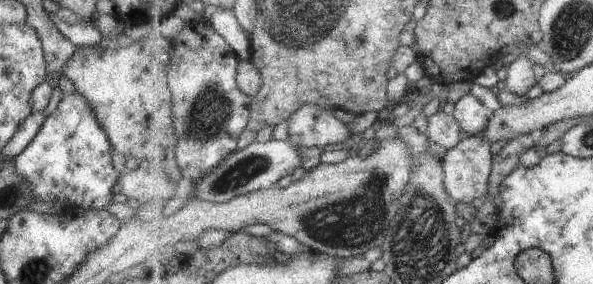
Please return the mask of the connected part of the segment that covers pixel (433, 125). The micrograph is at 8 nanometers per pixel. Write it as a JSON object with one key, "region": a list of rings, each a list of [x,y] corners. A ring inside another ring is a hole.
{"region":[[[437,111],[428,118],[426,131],[430,141],[448,150],[455,148],[464,138],[464,131],[453,114]]]}

